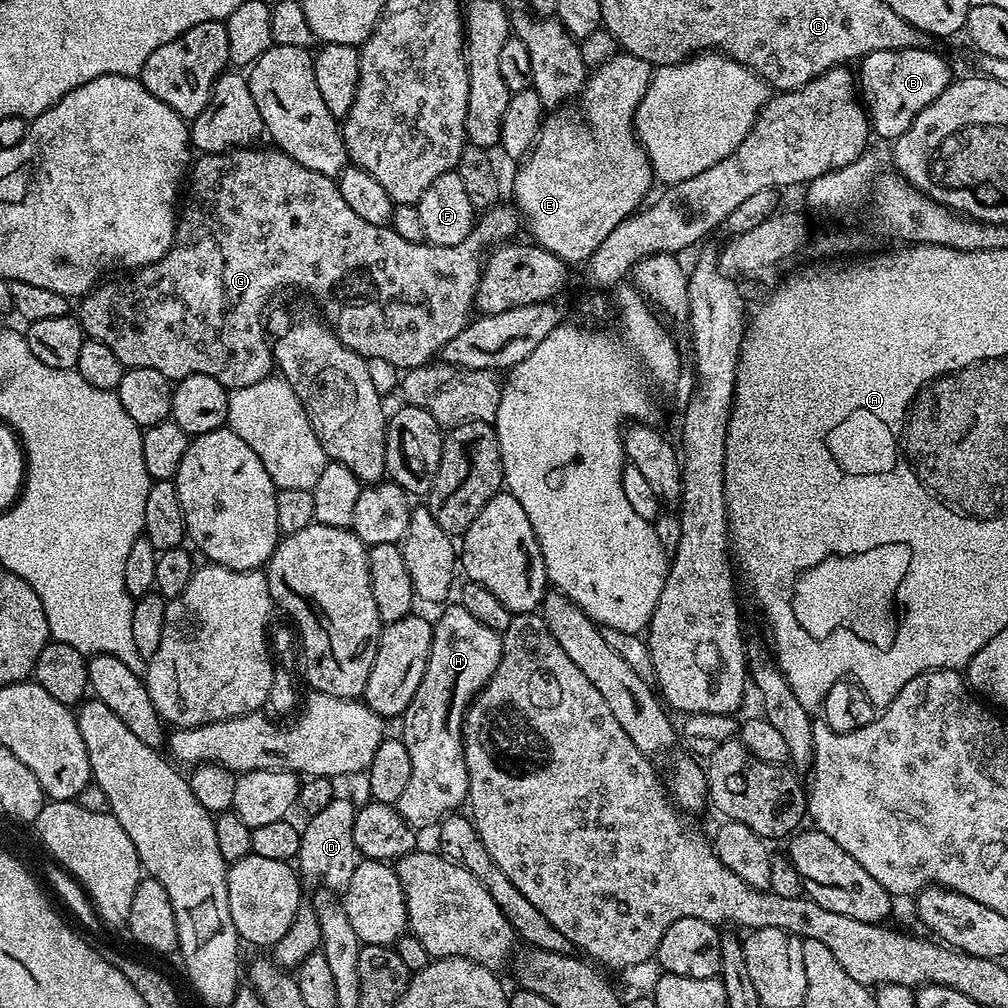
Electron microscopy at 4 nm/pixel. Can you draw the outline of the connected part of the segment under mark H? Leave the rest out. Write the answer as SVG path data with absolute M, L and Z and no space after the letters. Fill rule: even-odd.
M459 602L449 603L444 610L440 617L435 617L426 674L422 674L422 682L418 682L418 690L404 711L404 725L399 732L406 750L410 750L412 780L394 806L411 825L417 823L416 812L424 820L439 822L467 801L464 716L472 699L494 674L504 653L501 633L490 630L490 626L482 626L482 622L478 622L478 618L469 614Z

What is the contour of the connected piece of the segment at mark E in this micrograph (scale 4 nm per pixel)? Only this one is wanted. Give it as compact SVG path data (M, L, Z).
M617 54L591 69L578 93L580 108L564 106L553 111L553 116L545 115L535 144L519 161L520 169L512 180L512 196L523 223L524 220L528 223L528 232L532 235L529 237L569 266L575 266L579 260L580 263L588 261L594 250L602 246L606 234L649 199L648 191L654 185L652 163L636 137L634 125L636 108L650 86L653 71L653 65L627 54Z

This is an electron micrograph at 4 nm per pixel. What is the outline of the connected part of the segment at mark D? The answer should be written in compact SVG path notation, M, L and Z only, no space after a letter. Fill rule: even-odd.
M335 798L329 801L329 804L322 805L309 818L308 825L303 825L298 868L307 883L309 880L312 884L328 884L329 890L332 891L329 893L340 894L362 859L359 850L354 846L354 818L357 807L348 801Z

